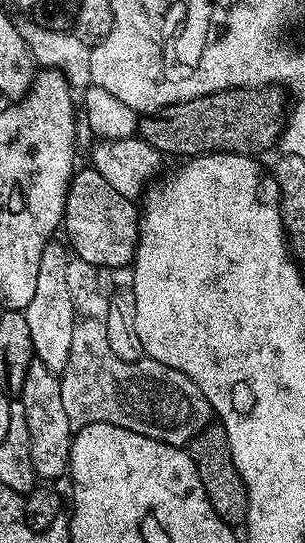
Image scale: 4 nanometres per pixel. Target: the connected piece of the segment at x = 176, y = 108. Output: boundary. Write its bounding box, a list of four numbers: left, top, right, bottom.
[138,85,283,156]

